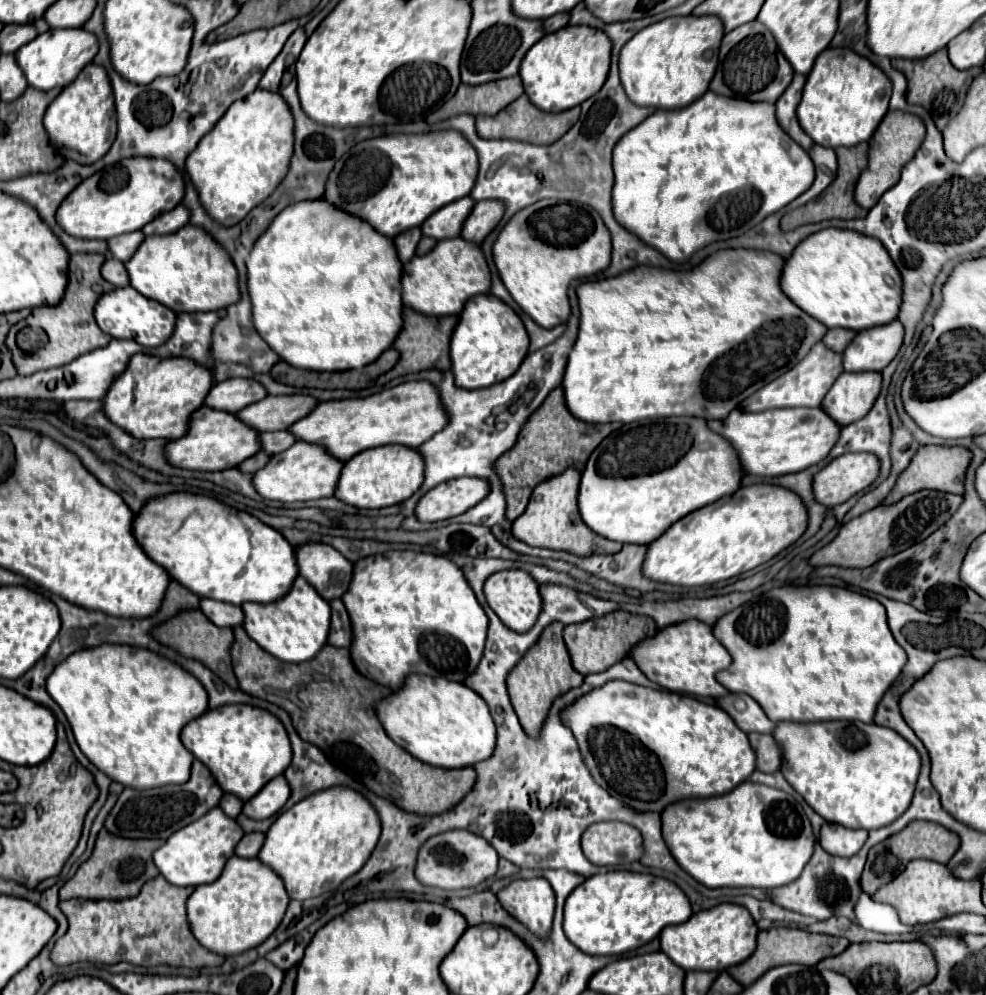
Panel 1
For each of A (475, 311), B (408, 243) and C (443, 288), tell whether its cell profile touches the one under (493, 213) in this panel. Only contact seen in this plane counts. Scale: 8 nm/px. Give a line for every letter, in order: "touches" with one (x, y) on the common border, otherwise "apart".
A: apart
B: apart
C: touches (469, 240)

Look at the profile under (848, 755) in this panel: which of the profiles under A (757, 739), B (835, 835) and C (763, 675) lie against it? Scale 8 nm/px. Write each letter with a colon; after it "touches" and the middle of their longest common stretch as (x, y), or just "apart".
A: touches (780, 750)
B: touches (846, 826)
C: touches (823, 720)

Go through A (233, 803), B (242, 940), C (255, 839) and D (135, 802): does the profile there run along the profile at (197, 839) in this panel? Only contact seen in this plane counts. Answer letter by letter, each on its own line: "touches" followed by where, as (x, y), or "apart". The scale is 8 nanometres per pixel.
A: touches (225, 812)
B: touches (218, 876)
C: touches (237, 843)
D: touches (193, 821)

